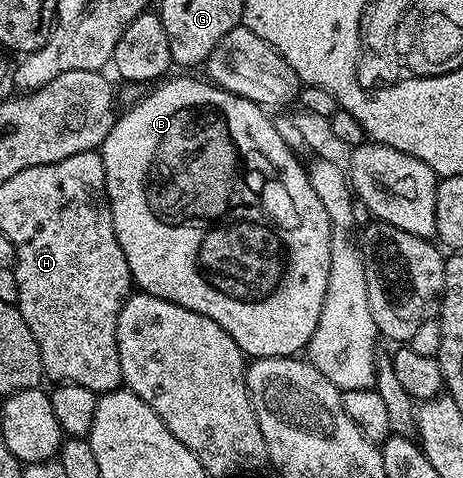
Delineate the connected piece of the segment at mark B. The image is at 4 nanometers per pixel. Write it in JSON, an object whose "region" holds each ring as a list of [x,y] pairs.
{"region":[[[166,78],[152,88],[154,91],[150,95],[148,92],[128,109],[122,110],[111,133],[107,133],[99,148],[105,170],[105,195],[109,199],[115,237],[127,257],[130,280],[136,286],[138,283],[141,286],[138,288],[146,295],[166,299],[175,305],[183,305],[183,309],[211,317],[211,321],[223,328],[246,356],[253,359],[296,356],[308,348],[315,325],[319,325],[319,313],[327,293],[327,277],[331,273],[331,221],[327,217],[327,209],[323,201],[319,201],[319,193],[311,189],[306,164],[301,164],[293,156],[296,155],[294,148],[279,137],[266,108],[244,99],[242,95],[232,95],[221,87],[214,87],[204,78],[173,78]]]}

